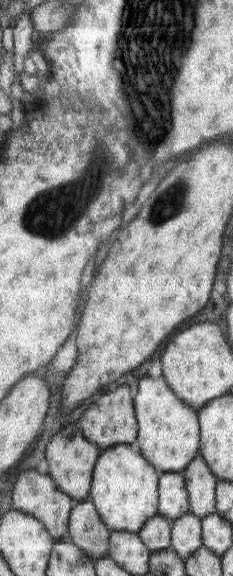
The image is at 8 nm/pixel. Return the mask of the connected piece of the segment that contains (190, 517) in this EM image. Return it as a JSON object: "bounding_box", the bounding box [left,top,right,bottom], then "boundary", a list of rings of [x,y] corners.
{"bounding_box":[173,511,205,560],"boundary":[[[192,511],[177,518],[173,531],[173,547],[187,560],[201,547],[205,546],[205,529],[203,517]]]}

